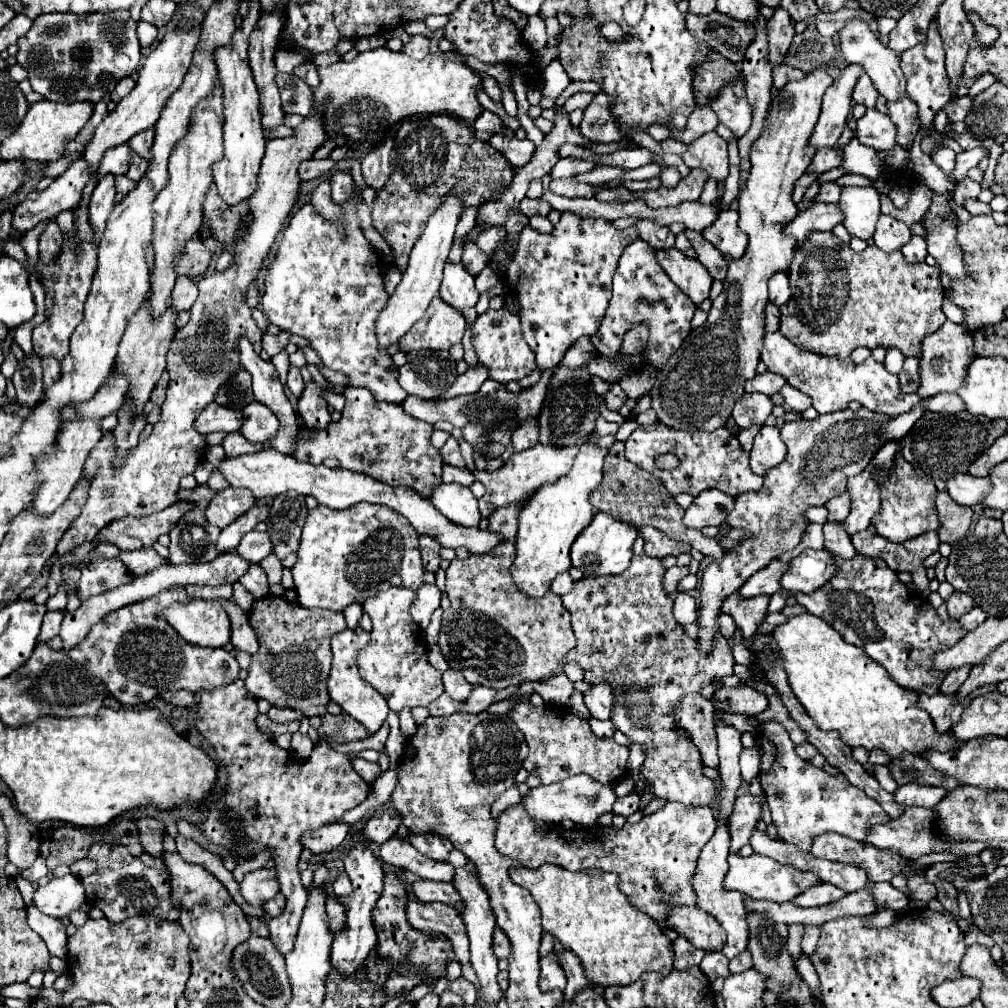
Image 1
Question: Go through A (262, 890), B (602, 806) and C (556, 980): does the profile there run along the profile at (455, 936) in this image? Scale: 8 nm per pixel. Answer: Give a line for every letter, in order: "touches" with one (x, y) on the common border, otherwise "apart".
A: apart
B: apart
C: apart

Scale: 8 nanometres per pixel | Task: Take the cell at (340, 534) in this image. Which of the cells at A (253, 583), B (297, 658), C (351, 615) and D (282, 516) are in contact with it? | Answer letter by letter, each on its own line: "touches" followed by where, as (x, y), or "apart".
A: apart
B: touches (319, 607)
C: touches (350, 604)
D: touches (300, 538)

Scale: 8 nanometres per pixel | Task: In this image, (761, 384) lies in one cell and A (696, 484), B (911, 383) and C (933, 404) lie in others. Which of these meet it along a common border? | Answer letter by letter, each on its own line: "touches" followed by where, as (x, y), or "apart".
A: apart
B: apart
C: touches (778, 373)

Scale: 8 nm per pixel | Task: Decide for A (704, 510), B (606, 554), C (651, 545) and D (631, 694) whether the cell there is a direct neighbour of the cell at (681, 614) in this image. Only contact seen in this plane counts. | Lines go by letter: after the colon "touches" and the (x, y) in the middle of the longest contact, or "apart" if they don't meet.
A: apart
B: apart
C: apart
D: touches (674, 615)

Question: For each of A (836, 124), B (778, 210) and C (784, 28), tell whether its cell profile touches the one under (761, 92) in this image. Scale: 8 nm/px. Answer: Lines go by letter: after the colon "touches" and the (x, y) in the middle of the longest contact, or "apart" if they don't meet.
A: apart
B: touches (760, 132)
C: touches (767, 44)

